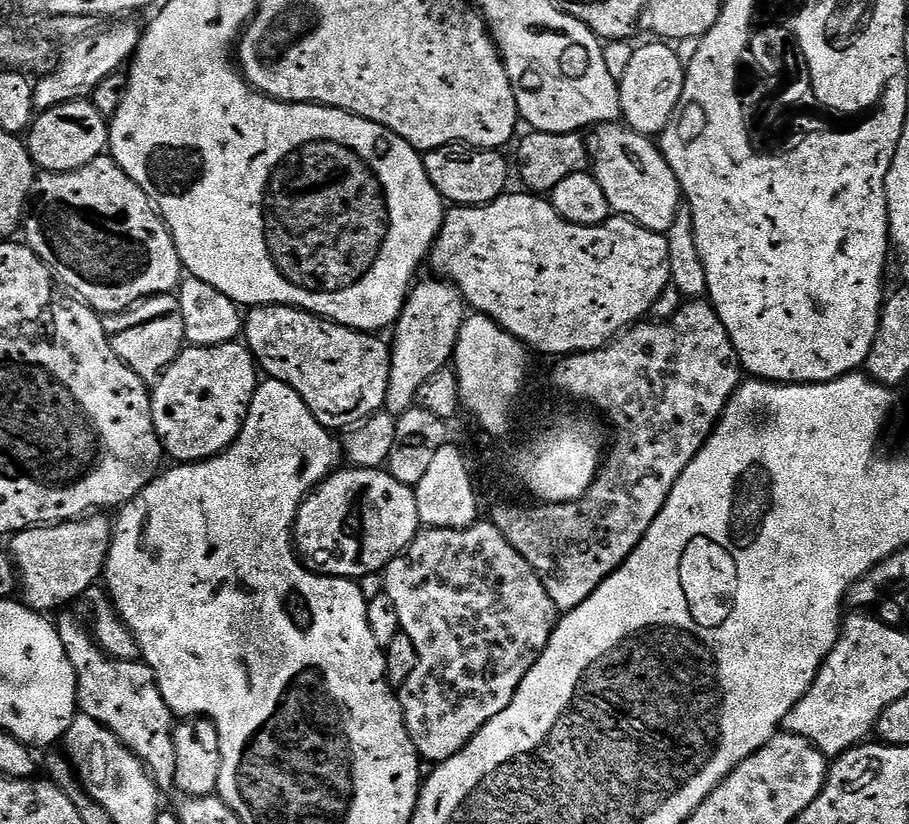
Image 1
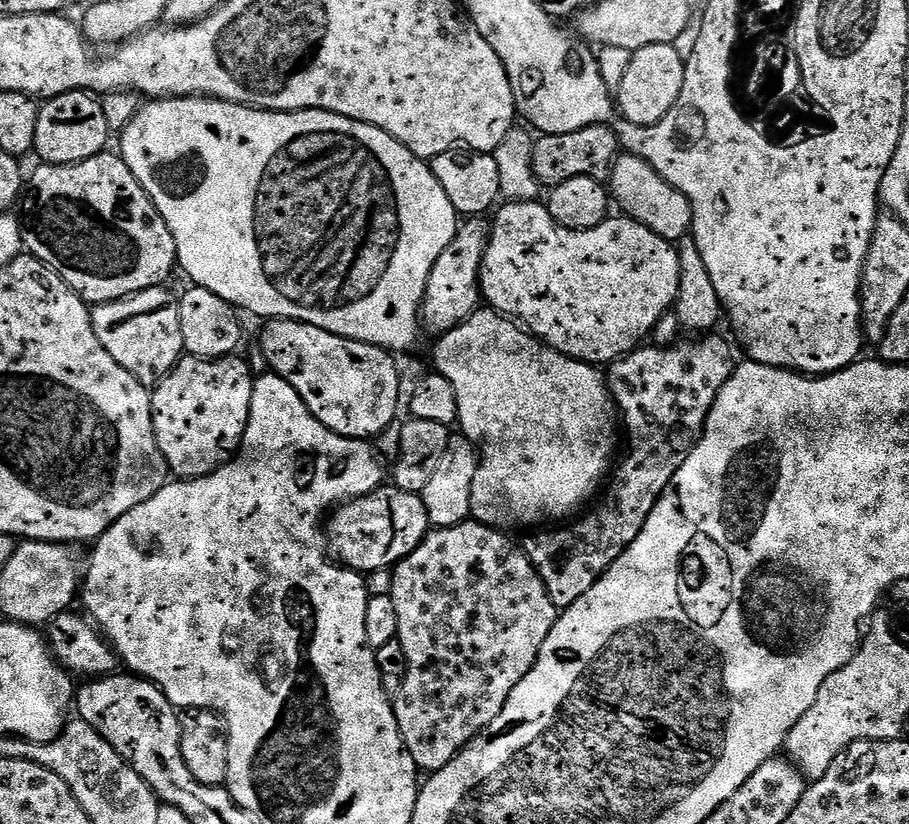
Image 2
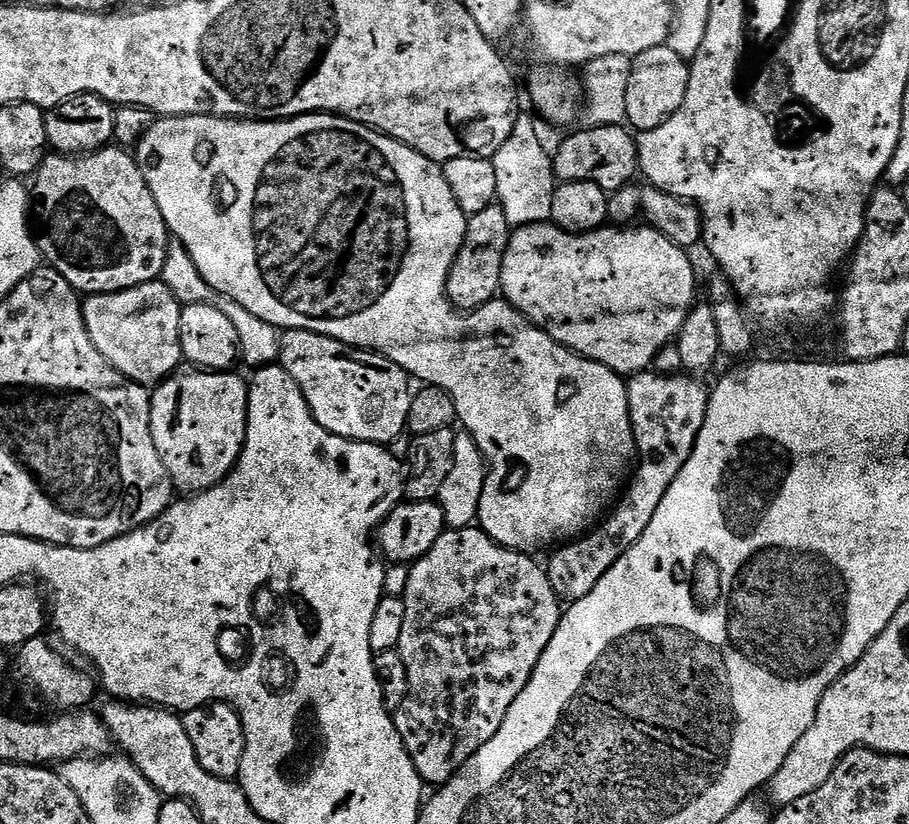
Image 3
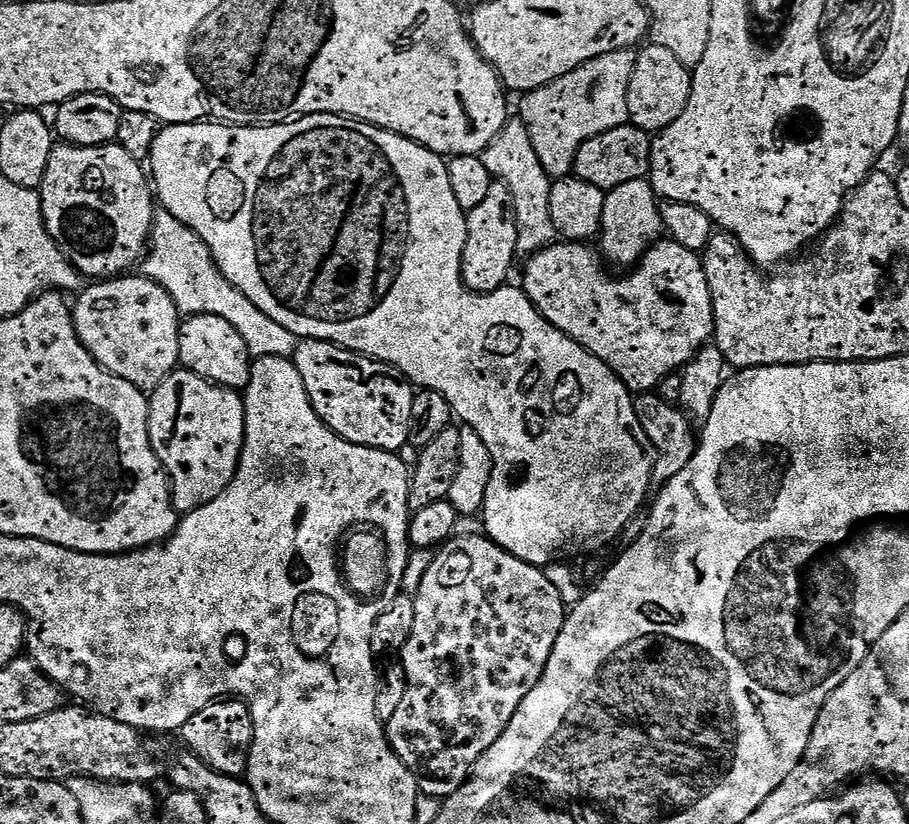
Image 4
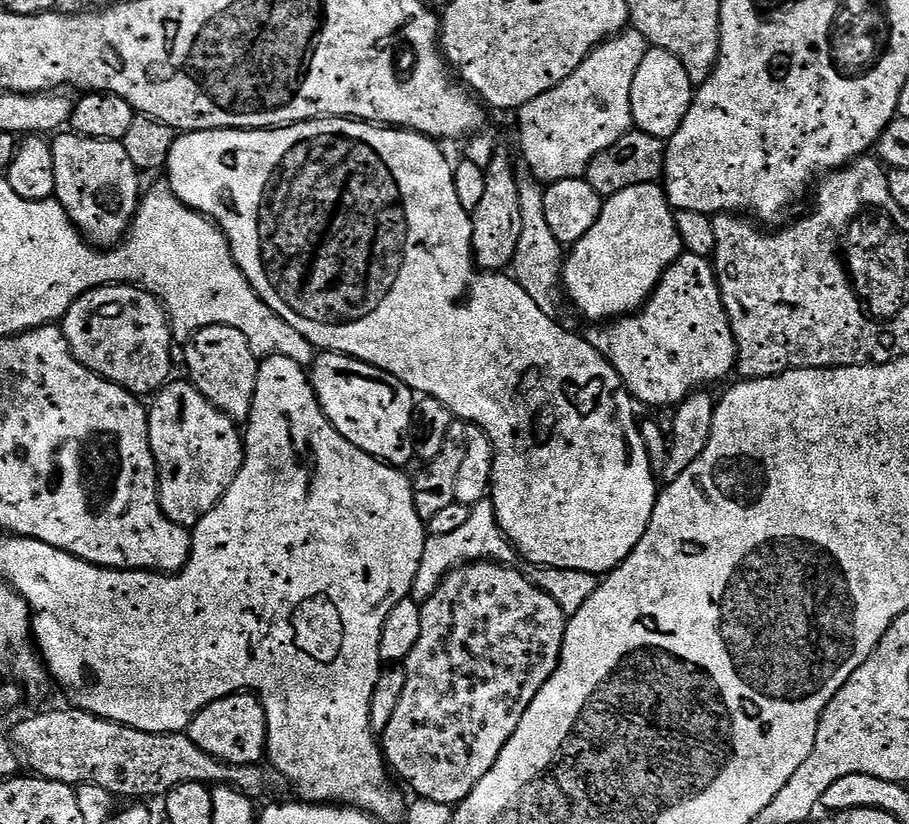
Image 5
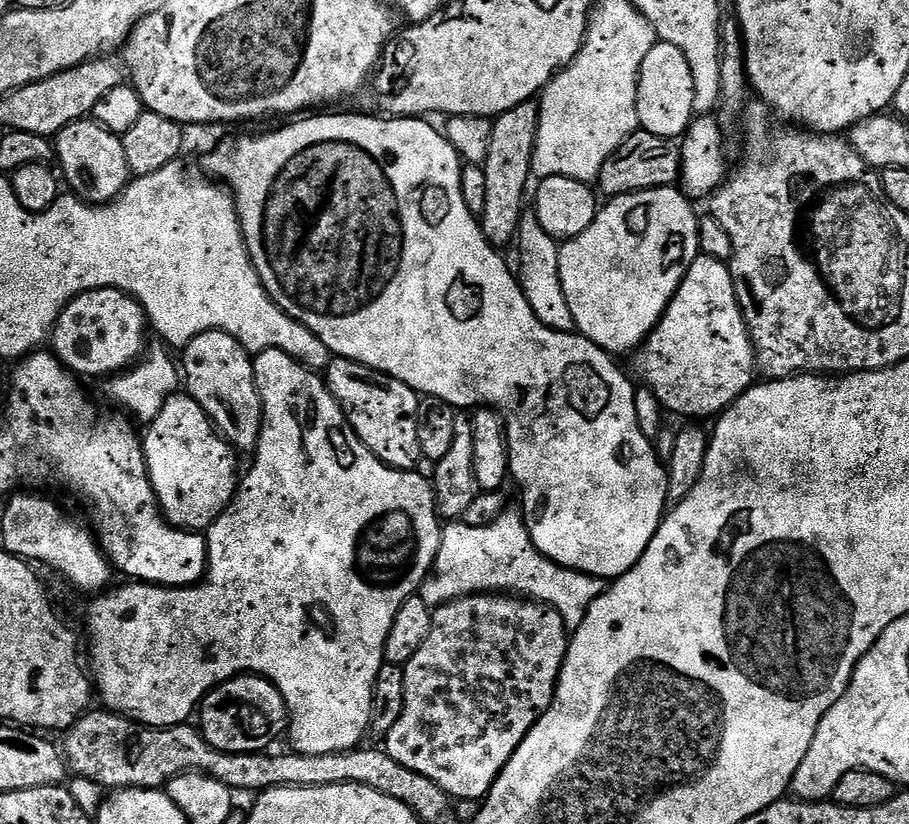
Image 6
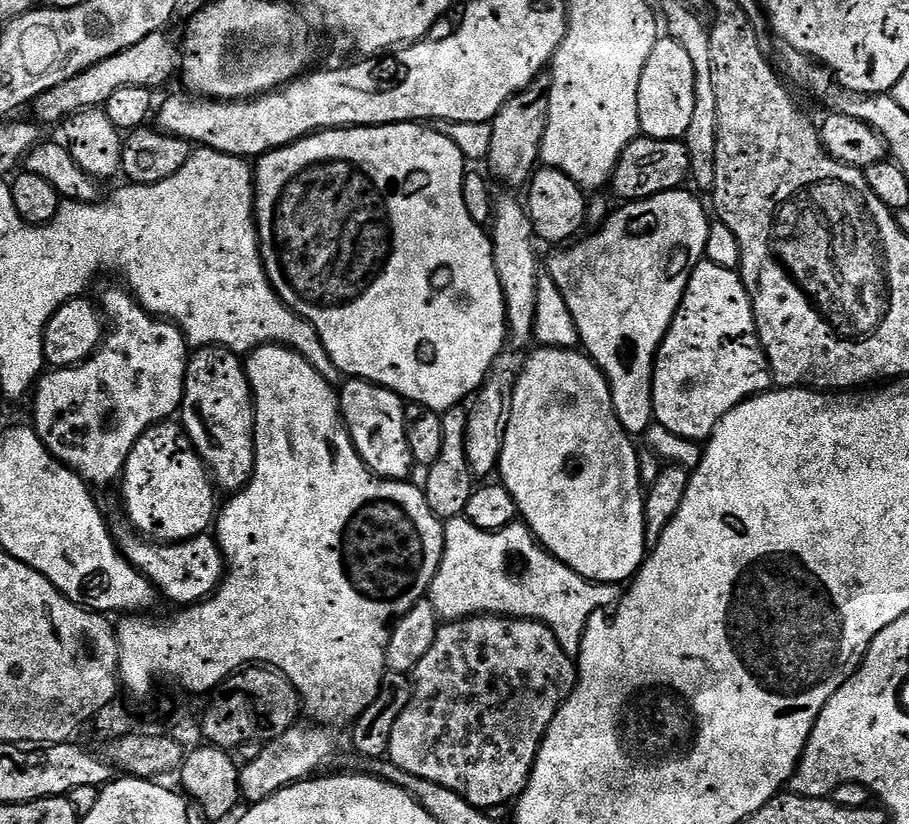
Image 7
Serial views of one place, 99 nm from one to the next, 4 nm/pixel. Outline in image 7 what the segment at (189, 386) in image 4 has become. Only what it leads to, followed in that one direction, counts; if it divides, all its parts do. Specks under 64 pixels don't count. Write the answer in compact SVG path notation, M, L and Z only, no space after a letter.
M176 422L155 424L146 430L146 434L142 434L142 438L138 438L124 467L122 485L124 484L124 508L128 511L127 523L149 540L179 544L181 540L193 540L196 536L205 535L213 527L218 515L218 503L216 504L217 489L205 457L196 453L191 438L172 423Z

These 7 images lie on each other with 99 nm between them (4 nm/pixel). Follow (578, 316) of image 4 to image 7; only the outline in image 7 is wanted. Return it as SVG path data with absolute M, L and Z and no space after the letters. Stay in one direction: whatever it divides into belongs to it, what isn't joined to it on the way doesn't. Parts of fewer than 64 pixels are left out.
M707 258L701 260L692 272L676 317L668 327L656 355L656 378L651 395L656 406L655 423L676 436L704 442L715 432L722 418L730 414L730 410L734 410L751 396L769 391L773 384L772 367L768 365L768 355L760 345L760 336L756 333L752 300L739 271L726 270Z

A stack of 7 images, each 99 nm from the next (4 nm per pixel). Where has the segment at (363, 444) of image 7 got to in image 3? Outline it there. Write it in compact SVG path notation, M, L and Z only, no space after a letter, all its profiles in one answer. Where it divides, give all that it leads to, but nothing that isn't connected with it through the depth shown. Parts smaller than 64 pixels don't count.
M290 328L281 335L278 363L281 368L287 370L290 378L294 378L294 382L298 382L314 418L327 432L333 432L335 436L347 440L361 440L363 444L388 446L406 431L414 392L413 389L408 389L408 373L389 356L367 348L352 348L322 334Z

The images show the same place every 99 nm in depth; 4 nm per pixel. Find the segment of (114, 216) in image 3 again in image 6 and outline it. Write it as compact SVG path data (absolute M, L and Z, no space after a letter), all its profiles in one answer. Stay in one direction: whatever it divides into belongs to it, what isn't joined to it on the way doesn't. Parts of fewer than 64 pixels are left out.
M91 118L75 120L55 136L54 160L60 163L58 172L63 183L72 187L71 195L93 206L112 203L130 183L123 139Z

